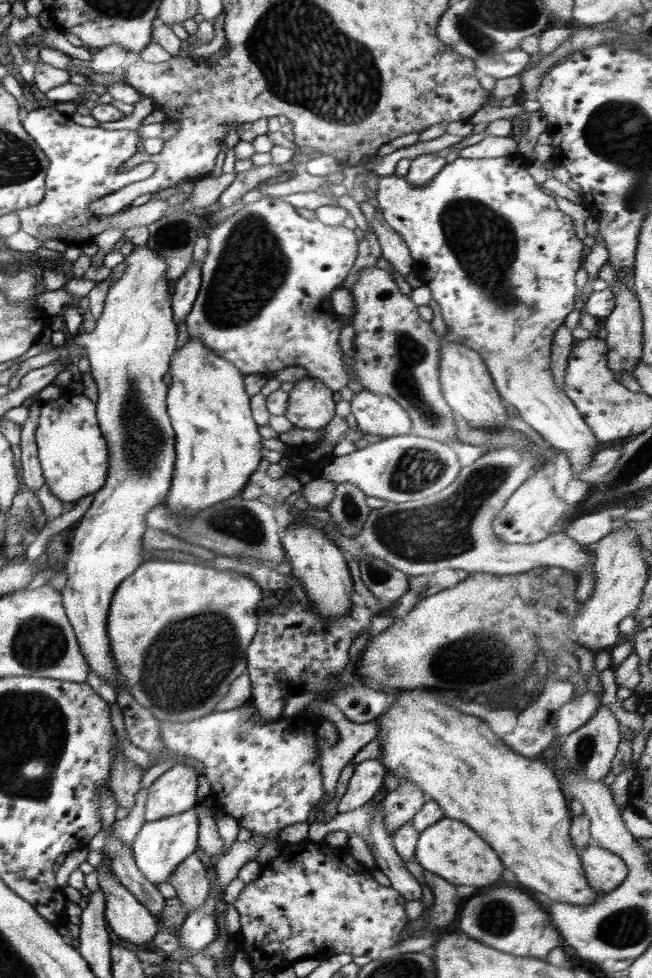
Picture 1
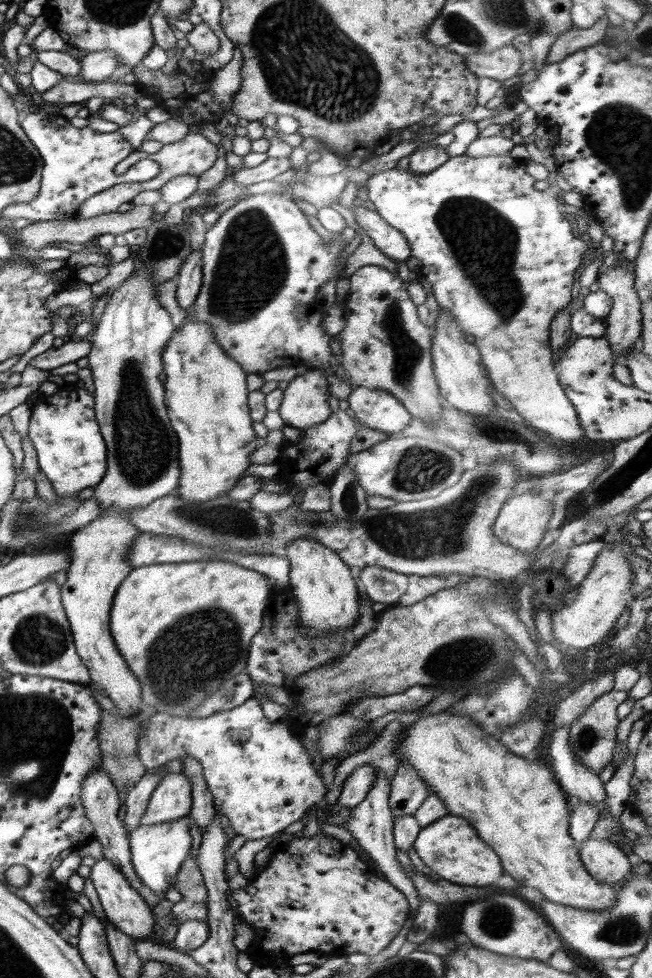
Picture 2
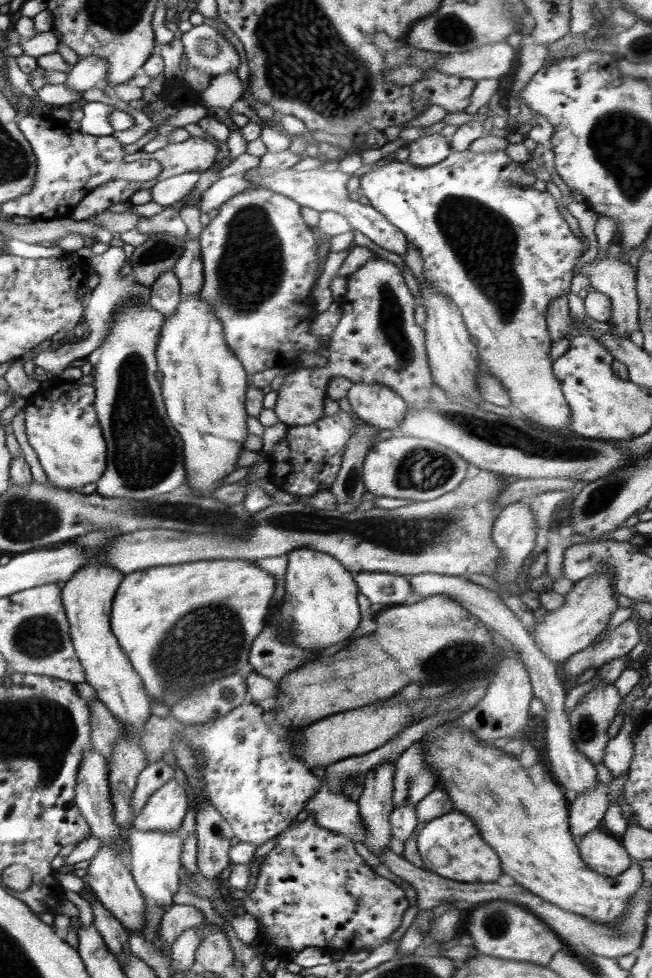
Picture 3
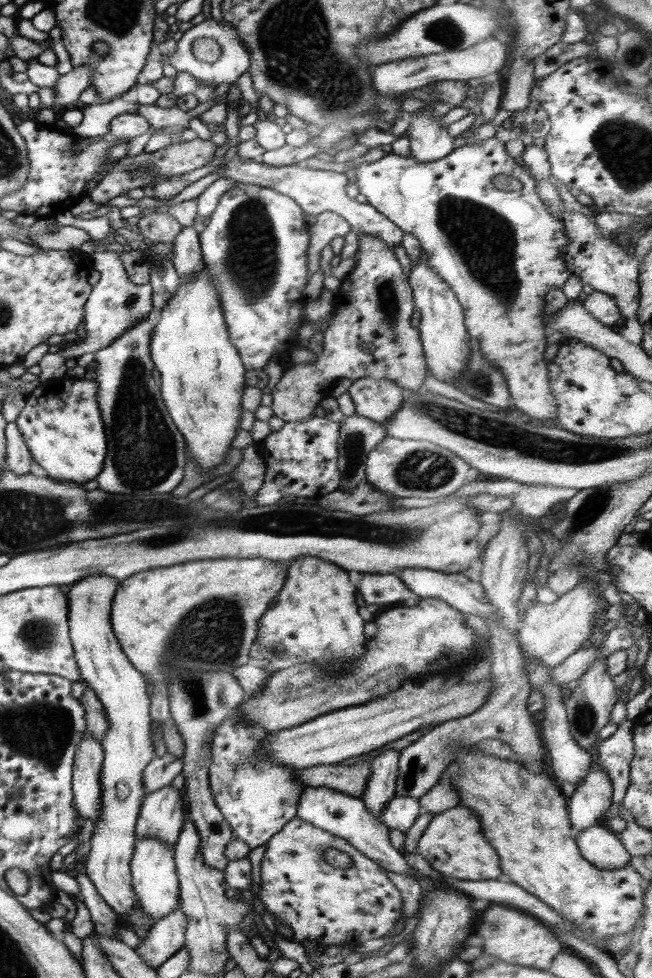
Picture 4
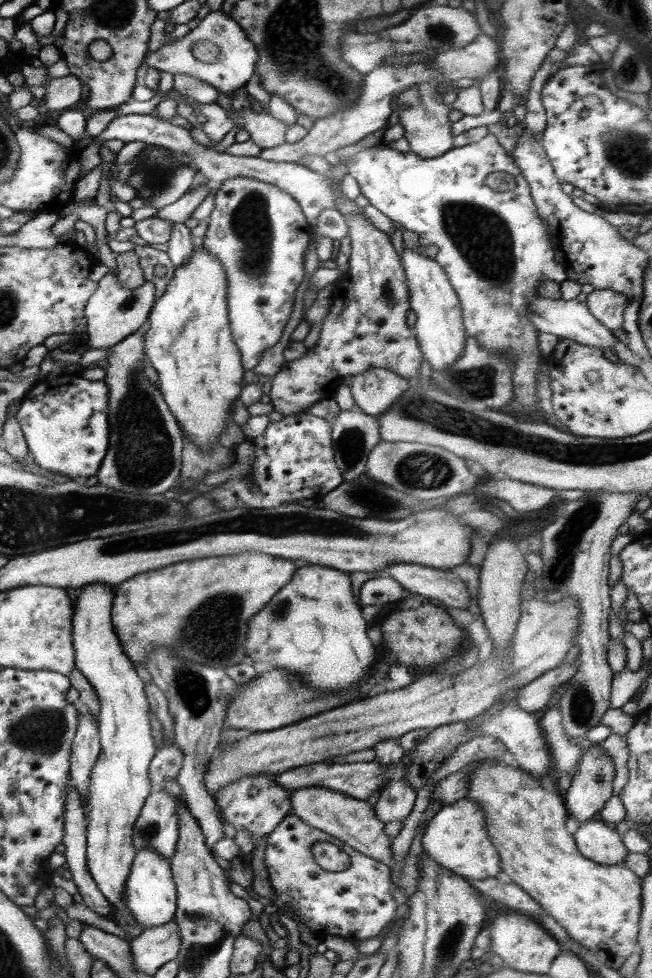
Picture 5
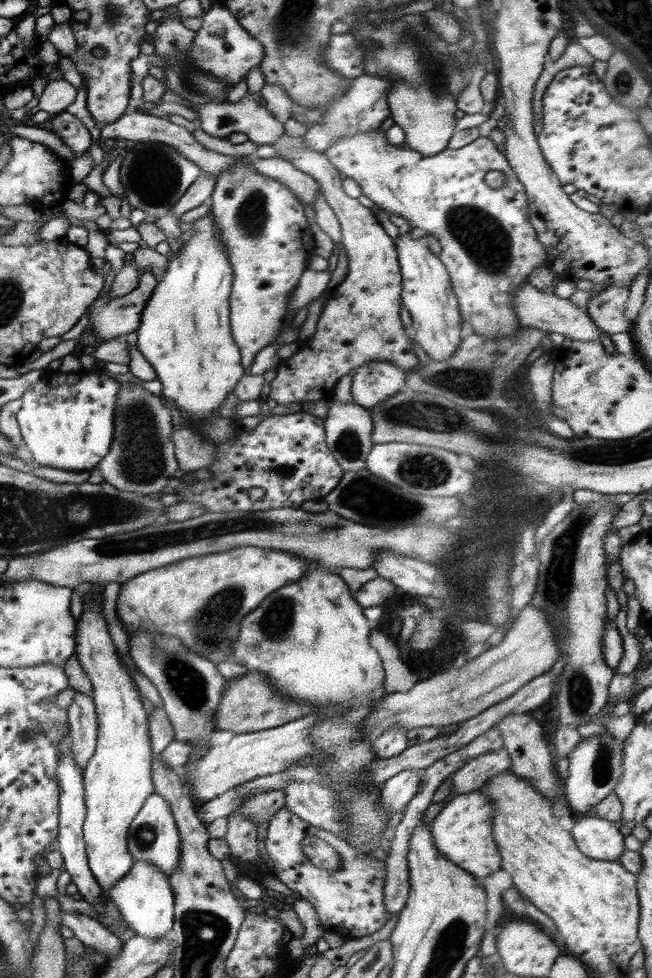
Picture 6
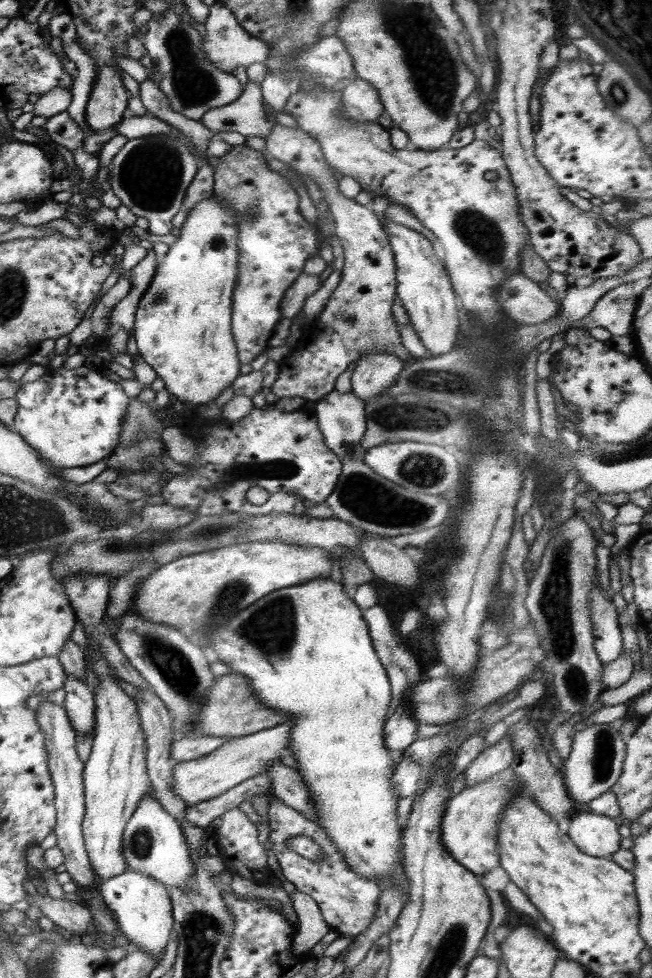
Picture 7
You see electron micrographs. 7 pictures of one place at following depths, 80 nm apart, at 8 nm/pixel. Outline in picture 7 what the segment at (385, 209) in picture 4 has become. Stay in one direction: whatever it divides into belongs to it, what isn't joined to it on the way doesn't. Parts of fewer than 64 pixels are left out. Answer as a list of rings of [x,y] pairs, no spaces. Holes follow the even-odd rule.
[[[322,82],[310,91],[298,91],[290,96],[285,110],[300,129],[316,138],[320,143],[326,163],[336,170],[338,176],[350,176],[357,180],[362,190],[372,195],[383,194],[390,204],[399,204],[411,210],[420,222],[434,233],[446,252],[445,269],[451,280],[455,296],[462,301],[462,314],[468,312],[472,318],[483,320],[484,326],[506,328],[506,314],[496,302],[497,286],[511,274],[521,272],[519,250],[529,242],[529,230],[519,217],[519,202],[509,170],[501,158],[499,148],[489,139],[474,139],[470,144],[452,149],[449,146],[436,151],[420,151],[414,148],[394,150],[389,131],[380,123],[356,122],[341,115],[342,95],[327,89]],[[488,170],[498,172],[498,180],[488,182],[484,174]]]

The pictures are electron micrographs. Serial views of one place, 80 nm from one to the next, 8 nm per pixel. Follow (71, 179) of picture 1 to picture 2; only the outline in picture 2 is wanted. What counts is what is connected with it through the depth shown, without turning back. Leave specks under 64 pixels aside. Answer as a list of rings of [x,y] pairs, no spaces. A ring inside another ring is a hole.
[[[36,111],[21,122],[22,130],[38,150],[42,158],[42,180],[40,192],[32,202],[7,206],[2,217],[9,219],[27,218],[33,222],[70,220],[76,218],[78,207],[103,190],[123,182],[141,183],[160,174],[160,166],[146,159],[132,166],[122,175],[115,174],[116,165],[132,154],[134,148],[122,137],[120,131],[105,133],[86,128],[76,128],[59,113]]]

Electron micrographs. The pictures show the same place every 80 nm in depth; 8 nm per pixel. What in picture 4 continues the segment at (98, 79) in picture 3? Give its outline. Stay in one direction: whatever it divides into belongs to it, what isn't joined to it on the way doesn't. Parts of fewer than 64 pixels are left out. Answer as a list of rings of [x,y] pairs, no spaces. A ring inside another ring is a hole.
[[[80,66],[60,76],[58,83],[53,87],[56,94],[54,108],[62,110],[76,102],[82,92],[92,85],[92,75],[90,66]]]

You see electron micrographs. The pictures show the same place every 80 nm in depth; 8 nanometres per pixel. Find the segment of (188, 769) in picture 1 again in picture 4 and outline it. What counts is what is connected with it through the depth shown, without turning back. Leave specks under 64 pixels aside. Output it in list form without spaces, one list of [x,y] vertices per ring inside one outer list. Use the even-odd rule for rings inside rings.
[[[172,785],[154,788],[142,801],[135,826],[138,838],[159,838],[175,845],[182,830],[185,809],[182,791]]]

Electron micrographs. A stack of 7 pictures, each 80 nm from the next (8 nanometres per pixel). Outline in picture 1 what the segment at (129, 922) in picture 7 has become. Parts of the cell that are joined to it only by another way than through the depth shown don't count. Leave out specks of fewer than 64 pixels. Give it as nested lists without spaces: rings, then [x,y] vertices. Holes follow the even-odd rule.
[[[195,807],[160,820],[145,821],[131,844],[136,866],[153,885],[157,886],[158,883],[166,882],[177,866],[194,853],[198,835],[199,822]]]

